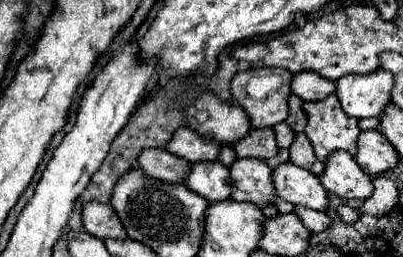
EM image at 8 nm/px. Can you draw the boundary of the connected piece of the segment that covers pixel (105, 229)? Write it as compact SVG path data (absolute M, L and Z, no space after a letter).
M86 202L82 206L82 222L84 222L84 230L100 240L126 238L126 232L124 232L124 228L122 228L122 224L110 204Z

